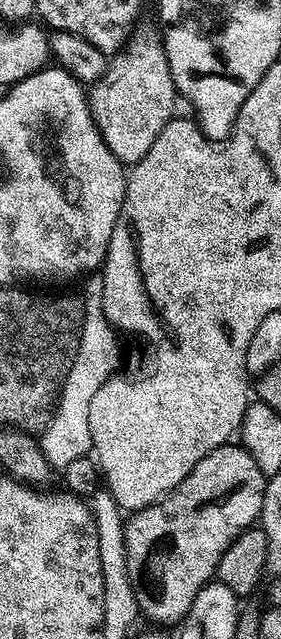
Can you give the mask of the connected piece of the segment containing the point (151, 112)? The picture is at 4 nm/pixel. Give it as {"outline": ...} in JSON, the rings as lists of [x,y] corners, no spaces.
{"outline":[[[136,32],[120,53],[112,54],[105,74],[87,93],[93,122],[101,132],[109,150],[122,163],[136,163],[151,151],[151,143],[159,139],[159,131],[175,116],[179,94],[162,38],[153,33]]]}

